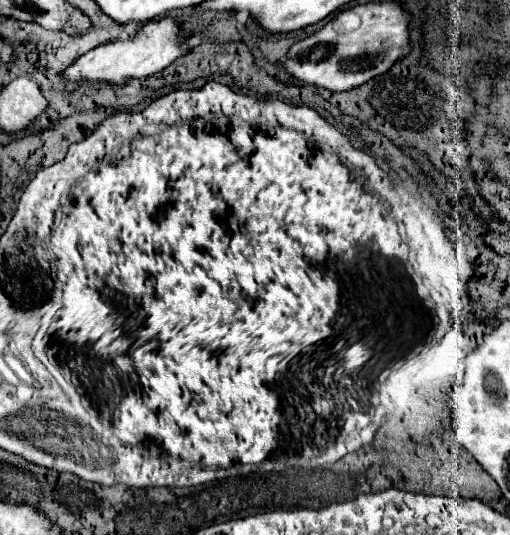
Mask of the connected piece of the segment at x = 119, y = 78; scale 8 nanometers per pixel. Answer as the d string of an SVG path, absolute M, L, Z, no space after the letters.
M170 18L164 20L150 20L144 24L140 34L128 42L116 42L108 46L96 46L88 54L82 54L68 66L68 70L60 72L64 84L80 84L80 82L106 82L114 86L124 86L130 78L146 78L164 70L176 58L188 52L186 38L180 34L178 24Z

